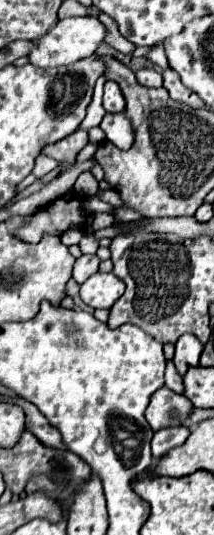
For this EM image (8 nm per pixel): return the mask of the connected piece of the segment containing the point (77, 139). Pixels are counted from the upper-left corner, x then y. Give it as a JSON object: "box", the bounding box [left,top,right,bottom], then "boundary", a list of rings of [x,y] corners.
{"box":[43,130,89,166],"boundary":[[[77,130],[75,134],[63,138],[61,142],[45,146],[43,154],[53,158],[53,160],[57,160],[57,162],[61,162],[61,164],[65,164],[65,166],[71,166],[71,164],[75,164],[77,154],[85,148],[87,142],[89,142],[87,132],[85,130]]]}

